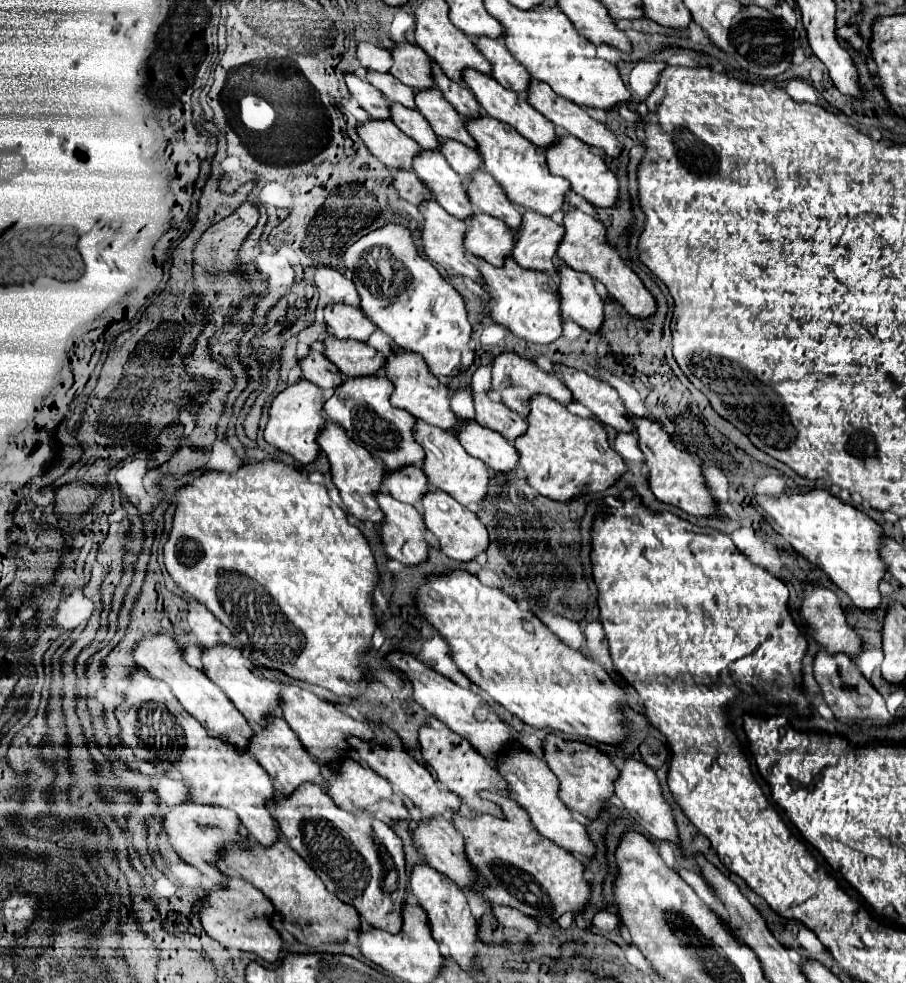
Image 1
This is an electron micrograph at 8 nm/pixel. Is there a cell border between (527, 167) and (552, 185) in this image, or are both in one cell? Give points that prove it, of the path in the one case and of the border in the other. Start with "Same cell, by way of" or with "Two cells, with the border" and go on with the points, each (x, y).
Same cell, by way of (539, 180)

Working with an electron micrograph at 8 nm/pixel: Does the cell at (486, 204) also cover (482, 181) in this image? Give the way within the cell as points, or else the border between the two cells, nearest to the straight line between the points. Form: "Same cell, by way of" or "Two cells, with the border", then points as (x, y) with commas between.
Same cell, by way of (485, 193)

